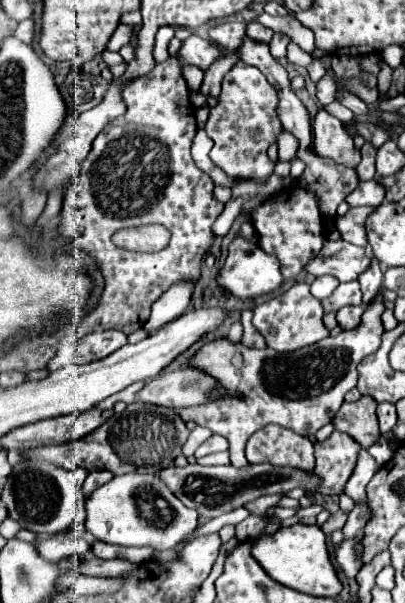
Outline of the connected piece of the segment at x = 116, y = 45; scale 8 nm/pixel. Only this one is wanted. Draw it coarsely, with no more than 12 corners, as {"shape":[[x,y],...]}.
{"shape":[[119,25],[107,49],[119,51],[129,43],[133,25]]}

